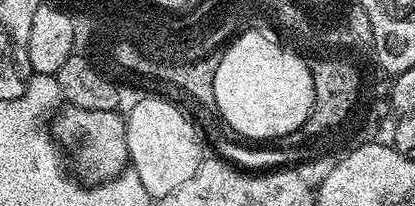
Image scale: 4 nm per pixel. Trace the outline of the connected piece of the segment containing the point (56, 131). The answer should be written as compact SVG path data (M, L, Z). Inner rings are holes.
M67 105L54 112L49 130L51 138L66 152L69 159L71 154L71 159L79 170L78 178L84 184L94 185L115 179L128 166L127 125L118 110L90 111Z

